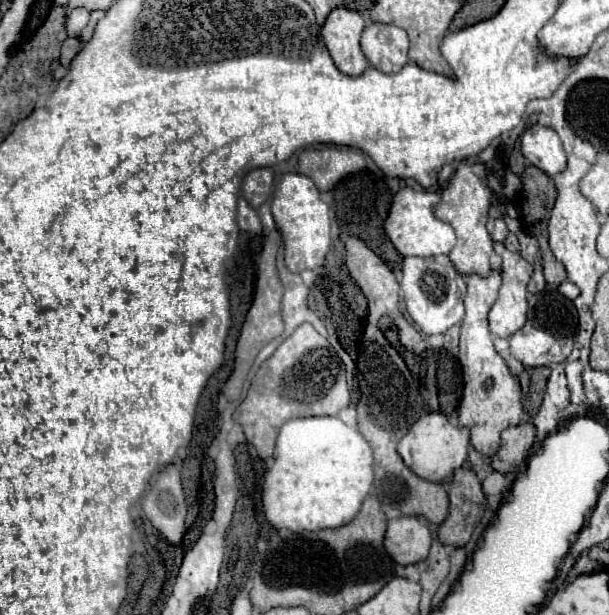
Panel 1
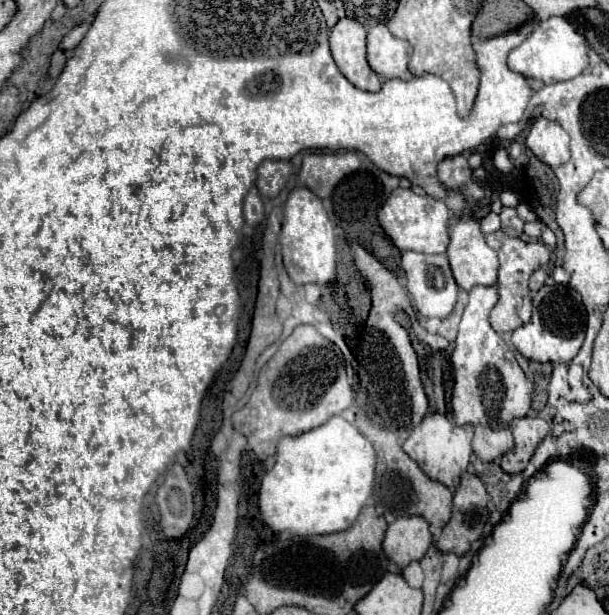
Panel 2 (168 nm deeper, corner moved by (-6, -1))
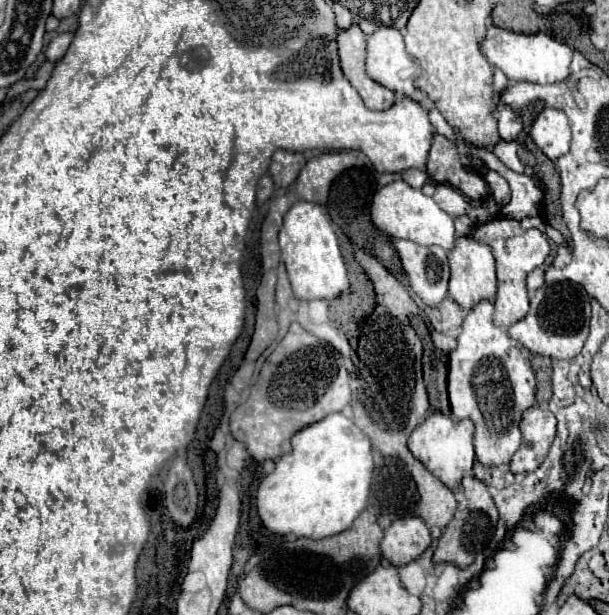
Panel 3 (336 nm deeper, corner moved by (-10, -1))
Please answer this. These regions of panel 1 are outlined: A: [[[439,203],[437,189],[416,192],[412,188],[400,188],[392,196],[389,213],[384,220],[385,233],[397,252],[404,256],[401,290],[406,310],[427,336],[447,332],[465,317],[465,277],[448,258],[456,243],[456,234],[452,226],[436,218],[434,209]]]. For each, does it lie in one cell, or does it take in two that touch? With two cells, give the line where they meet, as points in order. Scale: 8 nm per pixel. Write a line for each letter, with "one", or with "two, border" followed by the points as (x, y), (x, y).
A: two, border (447, 255), (441, 253), (429, 257), (412, 255), (404, 257)

